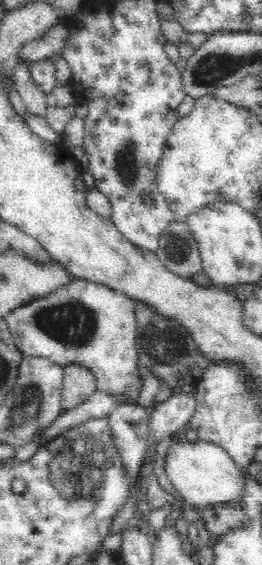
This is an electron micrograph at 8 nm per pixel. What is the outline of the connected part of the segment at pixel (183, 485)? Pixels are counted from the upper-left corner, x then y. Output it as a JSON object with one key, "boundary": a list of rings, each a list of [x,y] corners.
{"boundary":[[[173,438],[161,457],[161,469],[169,485],[191,505],[213,502],[233,502],[240,492],[241,474],[236,463],[221,448],[203,440]]]}

